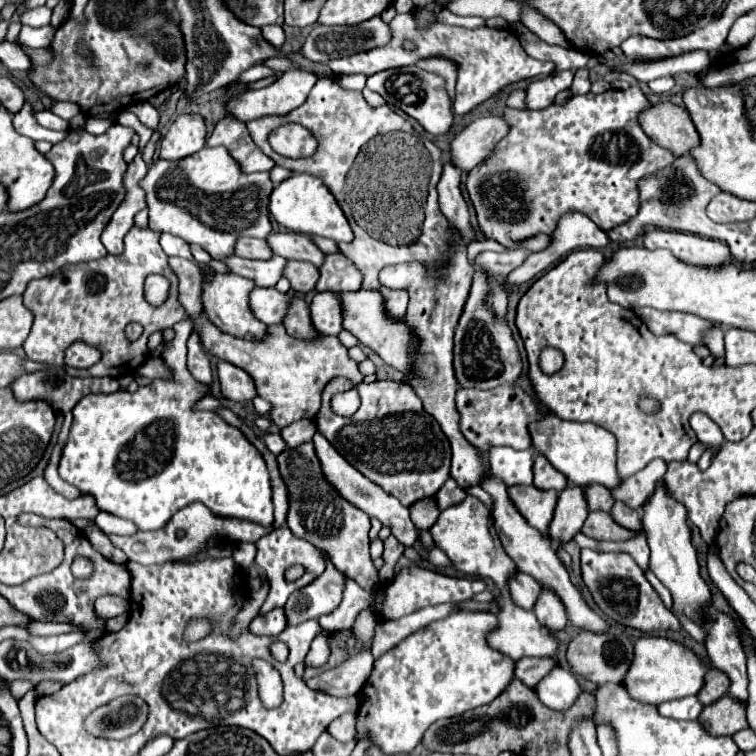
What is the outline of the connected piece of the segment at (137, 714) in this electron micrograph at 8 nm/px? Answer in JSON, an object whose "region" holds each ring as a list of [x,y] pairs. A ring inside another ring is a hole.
{"region":[[[117,697],[85,719],[87,733],[103,739],[125,739],[143,725],[145,701],[139,697]]]}

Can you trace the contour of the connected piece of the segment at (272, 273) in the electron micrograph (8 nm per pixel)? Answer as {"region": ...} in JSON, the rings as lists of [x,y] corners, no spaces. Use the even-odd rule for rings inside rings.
{"region":[[[225,257],[221,259],[229,273],[241,275],[251,279],[257,287],[273,287],[279,279],[281,279],[281,271],[287,263],[287,259],[283,257],[271,257],[267,261],[249,261],[249,259],[241,259],[241,257]]]}

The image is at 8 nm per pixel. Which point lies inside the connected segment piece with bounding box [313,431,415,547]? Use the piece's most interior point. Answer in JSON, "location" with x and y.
{"location":[369,497]}

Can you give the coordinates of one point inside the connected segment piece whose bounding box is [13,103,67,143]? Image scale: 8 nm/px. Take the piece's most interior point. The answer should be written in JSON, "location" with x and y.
{"location":[23,121]}

